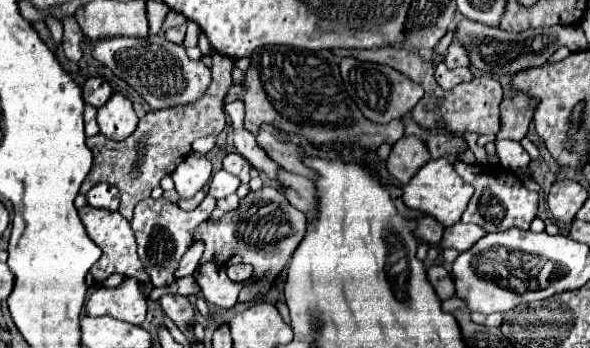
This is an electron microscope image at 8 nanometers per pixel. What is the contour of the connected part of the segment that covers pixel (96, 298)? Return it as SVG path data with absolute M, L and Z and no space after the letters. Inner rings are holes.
M125 276L117 288L95 288L87 300L85 312L89 316L111 316L139 326L147 314L147 298L141 294L137 278Z

